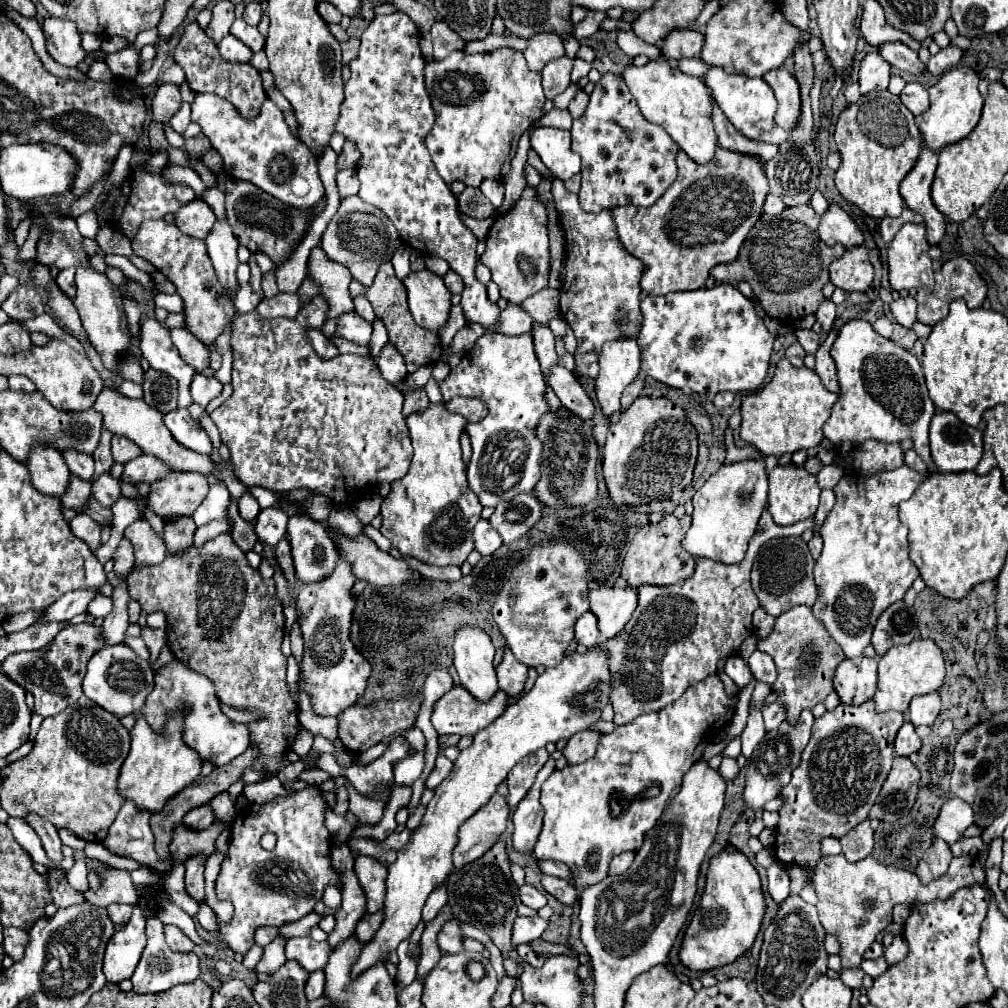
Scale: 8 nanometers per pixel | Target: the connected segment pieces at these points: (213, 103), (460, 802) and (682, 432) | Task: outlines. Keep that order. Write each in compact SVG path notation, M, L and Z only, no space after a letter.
M198 93L192 103L192 121L202 127L210 145L224 159L224 173L228 177L244 179L292 207L314 207L324 197L324 187L318 177L318 163L304 143L300 143L284 123L282 111L264 101L256 119L244 119L236 107L214 93Z
M598 647L586 655L570 653L562 659L562 663L546 669L516 705L510 705L496 721L478 731L472 745L460 751L450 775L434 789L434 797L426 807L422 825L412 831L410 841L398 851L398 859L388 869L382 909L384 921L376 935L362 947L360 957L352 965L352 977L364 973L366 967L386 963L388 955L410 937L420 921L420 911L428 895L444 885L452 871L452 849L458 845L458 827L490 801L510 769L528 753L538 751L546 743L570 739L574 733L588 729L600 719L602 707L610 703L610 679L606 655Z
M638 397L632 405L620 413L618 421L608 427L608 439L604 447L604 481L608 493L616 505L642 505L654 499L662 501L678 489L686 489L692 481L692 471L698 457L698 437L696 429L686 417L684 409L674 405L666 397Z

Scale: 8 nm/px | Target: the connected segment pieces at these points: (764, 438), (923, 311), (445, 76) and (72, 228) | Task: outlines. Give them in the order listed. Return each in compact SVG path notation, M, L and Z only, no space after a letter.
M780 359L778 365L776 365L776 371L774 371L774 377L768 385L764 385L760 391L756 393L750 393L742 399L742 407L740 407L740 413L742 413L742 423L740 423L740 437L754 445L762 455L784 455L784 453L794 453L798 449L810 449L810 447L818 447L820 441L824 439L822 435L822 425L826 423L828 415L830 415L830 409L832 405L838 401L838 395L836 393L830 393L822 383L820 383L820 377L806 369L806 367L792 367L788 363L788 359Z
M954 257L950 261L946 261L942 265L942 269L936 273L936 285L934 291L926 291L926 293L916 293L918 299L918 321L926 323L926 325L936 325L940 319L944 319L948 315L948 305L954 299L964 299L968 309L976 309L982 305L984 297L986 297L986 283L982 281L982 277L976 273L976 269L972 267L972 263L968 263L968 259L964 257Z
M496 49L492 53L474 53L466 55L464 51L454 51L452 55L430 61L424 67L424 81L428 87L428 95L432 101L432 109L436 111L436 123L426 137L426 147L432 155L432 161L440 173L440 177L450 185L452 181L462 181L464 185L480 187L484 179L502 179L510 171L510 161L514 157L514 135L516 145L520 135L540 119L542 105L546 101L540 73L530 71L524 55L514 49Z
M72 217L50 219L50 239L40 239L36 245L36 263L58 269L88 265L82 235Z

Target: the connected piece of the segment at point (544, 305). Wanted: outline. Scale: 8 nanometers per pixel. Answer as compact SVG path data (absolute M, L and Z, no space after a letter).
M542 289L536 295L528 297L522 307L526 307L526 311L530 313L530 317L538 323L548 323L554 317L560 317L560 307L558 307L558 297L560 291L558 289Z

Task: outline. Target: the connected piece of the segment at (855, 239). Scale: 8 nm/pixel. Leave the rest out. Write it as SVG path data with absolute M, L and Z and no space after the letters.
M832 203L824 211L822 221L818 225L818 235L824 243L828 245L842 243L846 249L864 243L864 237L860 229L856 227L856 223L852 221L852 217L844 209L840 209L836 203Z

